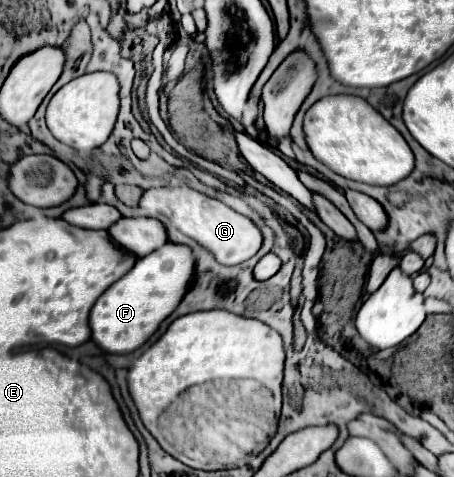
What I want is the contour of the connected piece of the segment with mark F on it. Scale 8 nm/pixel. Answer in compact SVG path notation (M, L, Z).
M166 243L150 255L136 261L136 265L112 283L94 303L90 311L92 341L108 353L132 353L144 345L158 325L174 311L174 305L186 293L194 275L192 251L186 245Z

